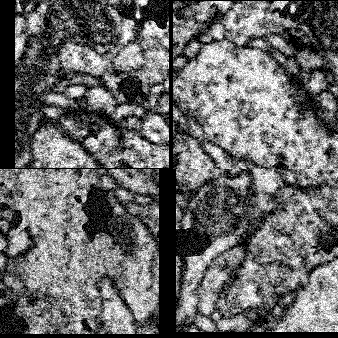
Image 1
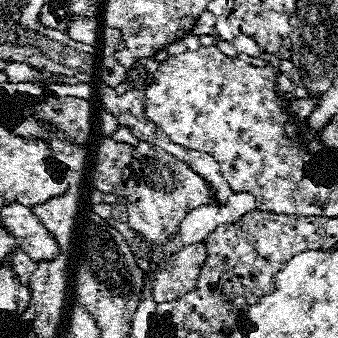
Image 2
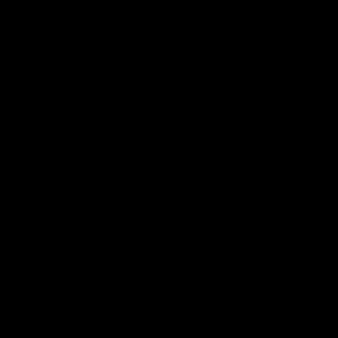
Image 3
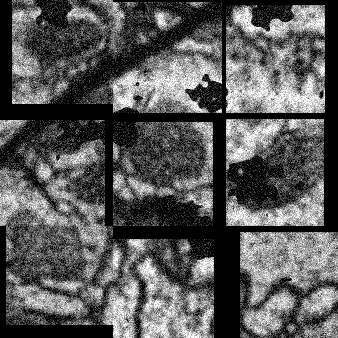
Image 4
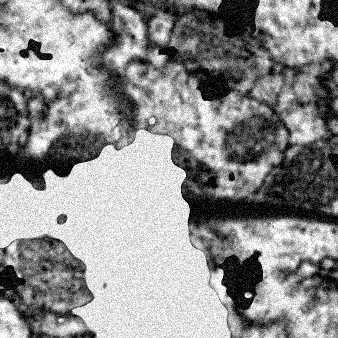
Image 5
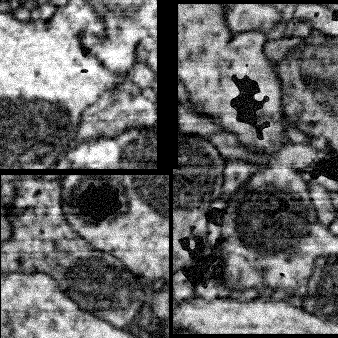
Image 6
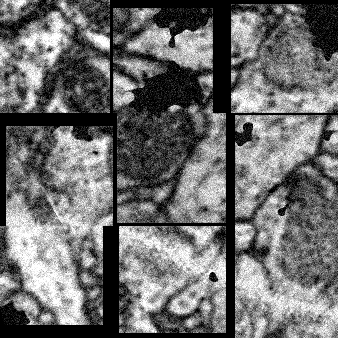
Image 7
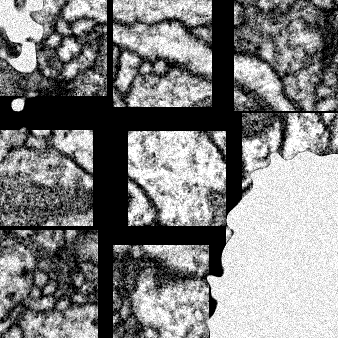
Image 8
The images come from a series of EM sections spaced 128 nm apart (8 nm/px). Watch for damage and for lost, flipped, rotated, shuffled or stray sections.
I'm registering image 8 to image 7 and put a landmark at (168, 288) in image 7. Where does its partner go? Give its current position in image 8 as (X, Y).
(137, 257)

